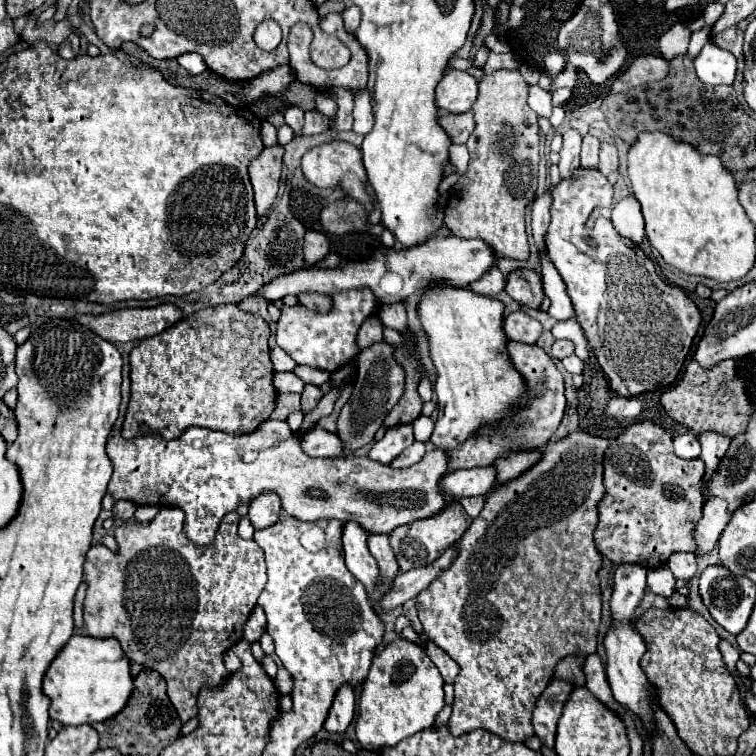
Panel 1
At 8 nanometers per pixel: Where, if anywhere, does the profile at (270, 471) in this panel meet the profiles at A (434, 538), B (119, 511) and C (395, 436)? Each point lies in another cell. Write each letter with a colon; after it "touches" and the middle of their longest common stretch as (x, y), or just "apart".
A: touches (419, 518)
B: touches (127, 500)
C: touches (378, 461)

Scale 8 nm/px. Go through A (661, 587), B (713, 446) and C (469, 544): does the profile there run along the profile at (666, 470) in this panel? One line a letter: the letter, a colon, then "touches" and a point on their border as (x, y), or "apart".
A: touches (657, 566)
B: touches (702, 461)
C: touches (600, 499)

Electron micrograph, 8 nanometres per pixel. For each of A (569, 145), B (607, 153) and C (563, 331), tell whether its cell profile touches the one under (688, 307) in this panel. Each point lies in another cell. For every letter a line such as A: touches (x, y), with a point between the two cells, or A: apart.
A: touches (572, 173)
B: touches (602, 173)
C: touches (584, 334)

